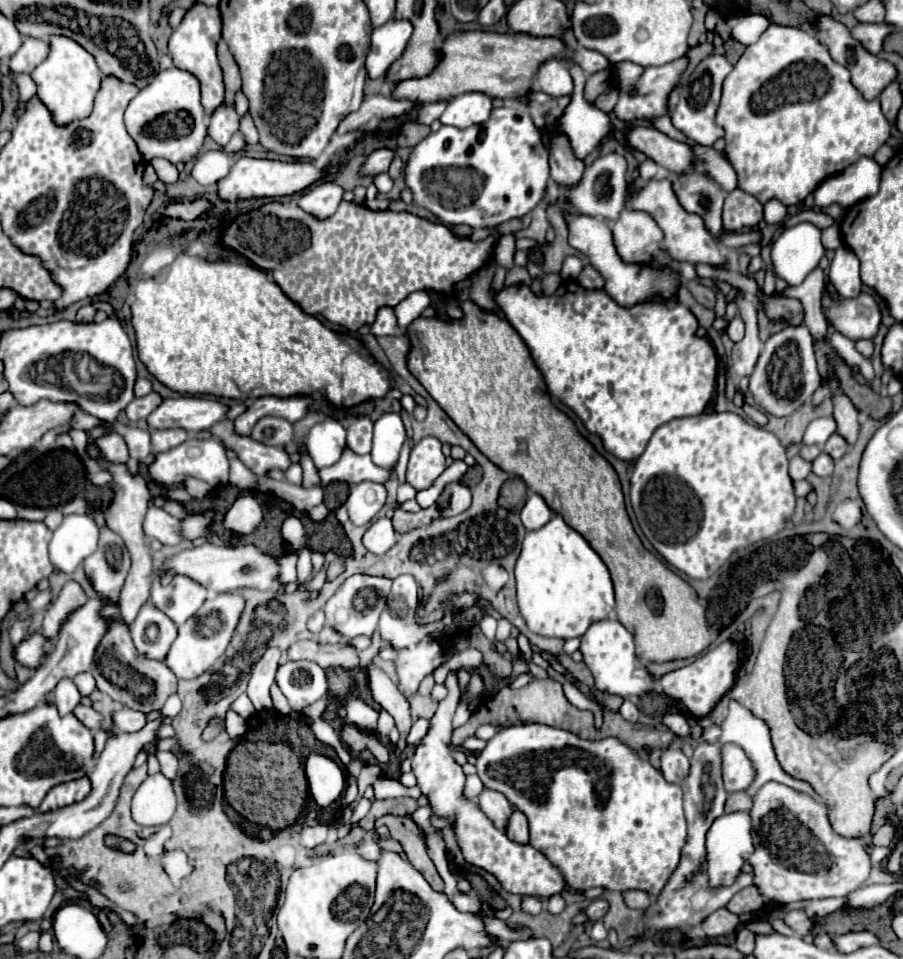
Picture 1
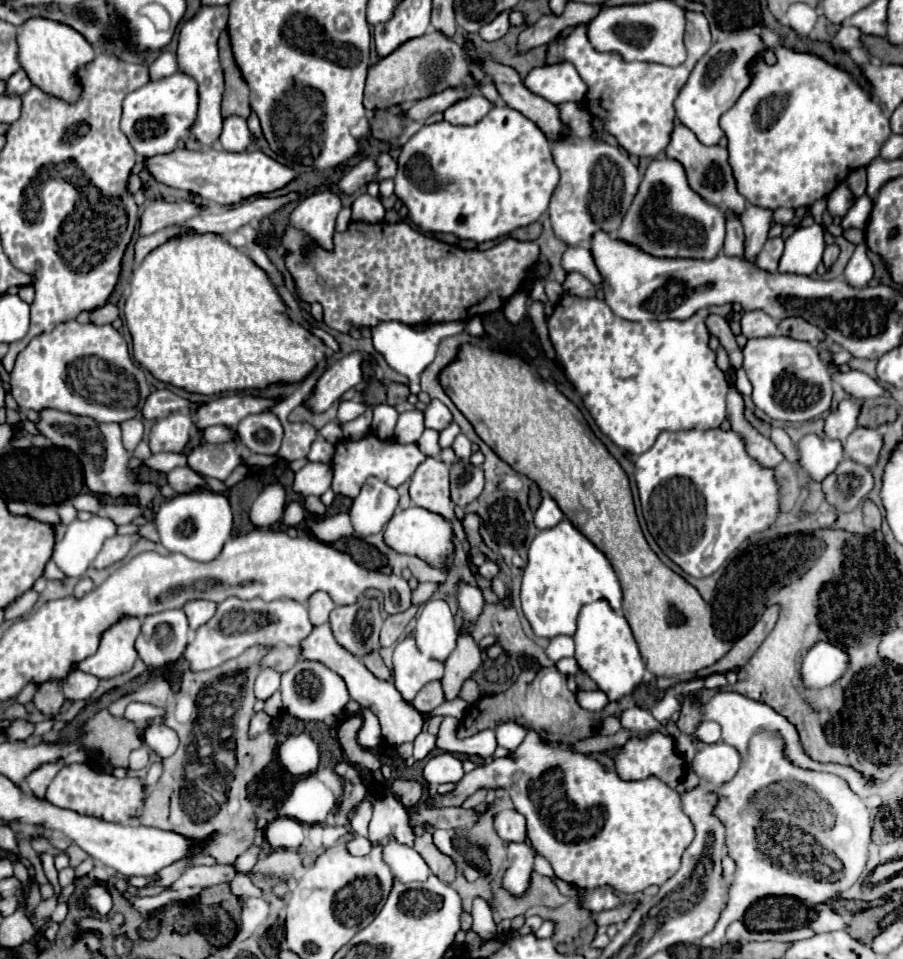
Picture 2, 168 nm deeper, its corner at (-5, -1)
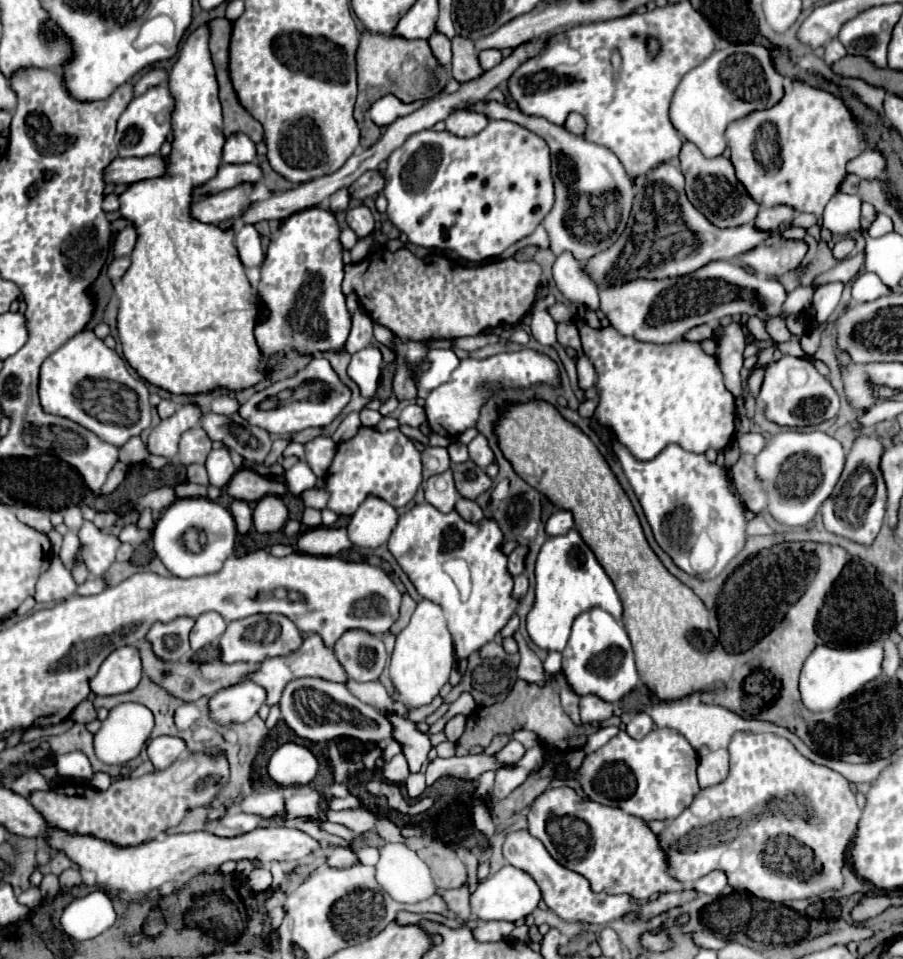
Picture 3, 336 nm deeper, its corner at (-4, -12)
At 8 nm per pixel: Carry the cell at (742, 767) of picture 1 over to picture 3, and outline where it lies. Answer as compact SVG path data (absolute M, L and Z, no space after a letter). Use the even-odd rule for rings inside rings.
M715 750L707 752L699 758L697 778L701 788L711 788L723 782L729 776L729 752L727 750Z

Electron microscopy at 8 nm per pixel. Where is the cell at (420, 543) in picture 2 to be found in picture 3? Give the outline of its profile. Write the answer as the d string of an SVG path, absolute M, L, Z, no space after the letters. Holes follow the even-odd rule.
M417 504L407 514L403 514L387 542L389 552L415 584L417 592L443 608L459 662L469 658L483 644L491 642L495 634L507 624L509 616L517 610L519 602L511 598L513 578L507 574L507 556L499 552L501 542L503 534L495 522L483 520L481 524L469 524L461 520L455 510L443 514L431 504ZM457 558L469 566L469 592L457 588L451 574L443 572L443 564Z

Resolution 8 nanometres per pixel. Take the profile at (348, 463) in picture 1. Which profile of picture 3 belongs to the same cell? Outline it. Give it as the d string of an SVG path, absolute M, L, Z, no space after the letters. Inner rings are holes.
M359 428L357 436L337 446L335 460L327 472L327 490L331 492L327 508L335 514L351 516L367 494L375 494L399 508L405 506L417 492L423 482L423 464L421 454L415 448L413 440L407 438L401 430L379 432L375 428Z

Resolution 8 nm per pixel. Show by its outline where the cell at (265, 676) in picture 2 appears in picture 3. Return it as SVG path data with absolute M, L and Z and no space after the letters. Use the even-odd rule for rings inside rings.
M251 680L241 682L239 686L223 688L209 700L211 718L219 724L231 724L235 710L235 718L245 722L257 714L257 710L265 704L265 700L267 700L265 688Z

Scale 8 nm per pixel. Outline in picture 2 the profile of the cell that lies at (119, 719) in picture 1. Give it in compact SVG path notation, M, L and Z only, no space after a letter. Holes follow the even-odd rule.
M150 725L144 733L144 741L160 759L170 757L178 749L178 735L166 725Z

